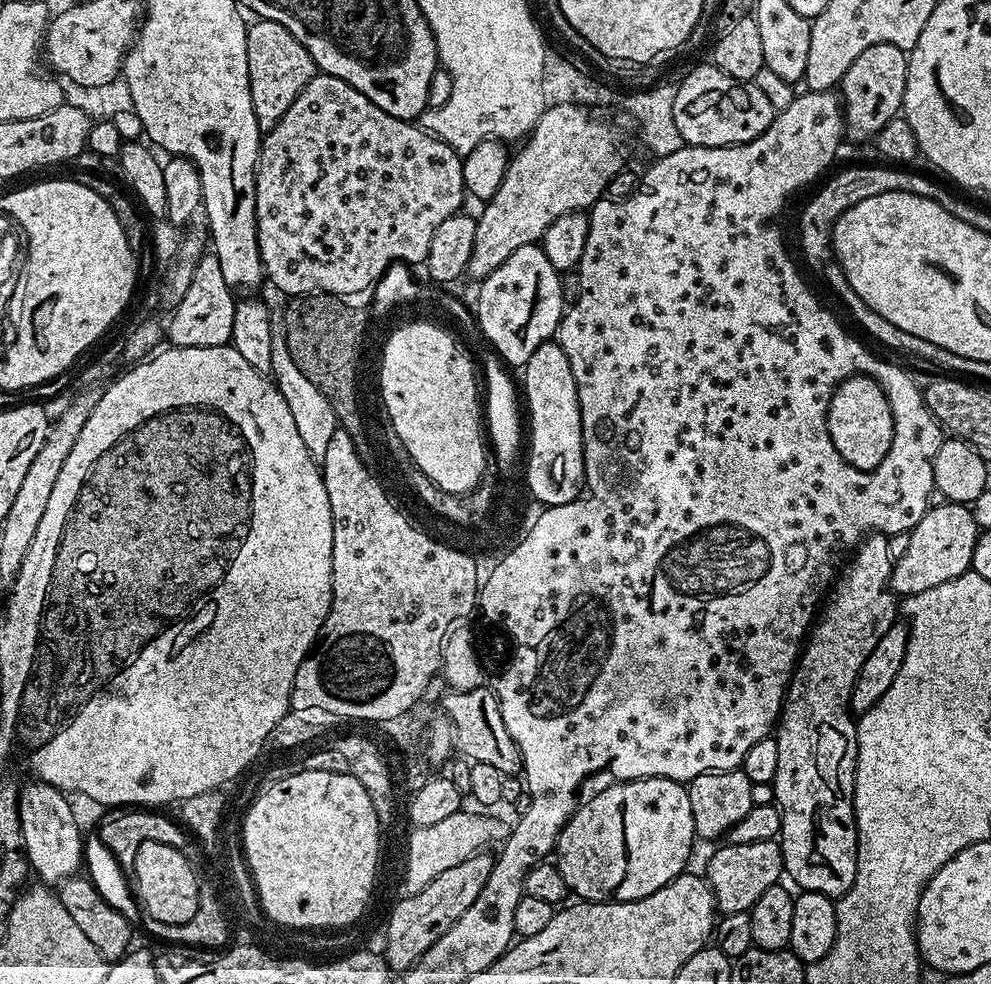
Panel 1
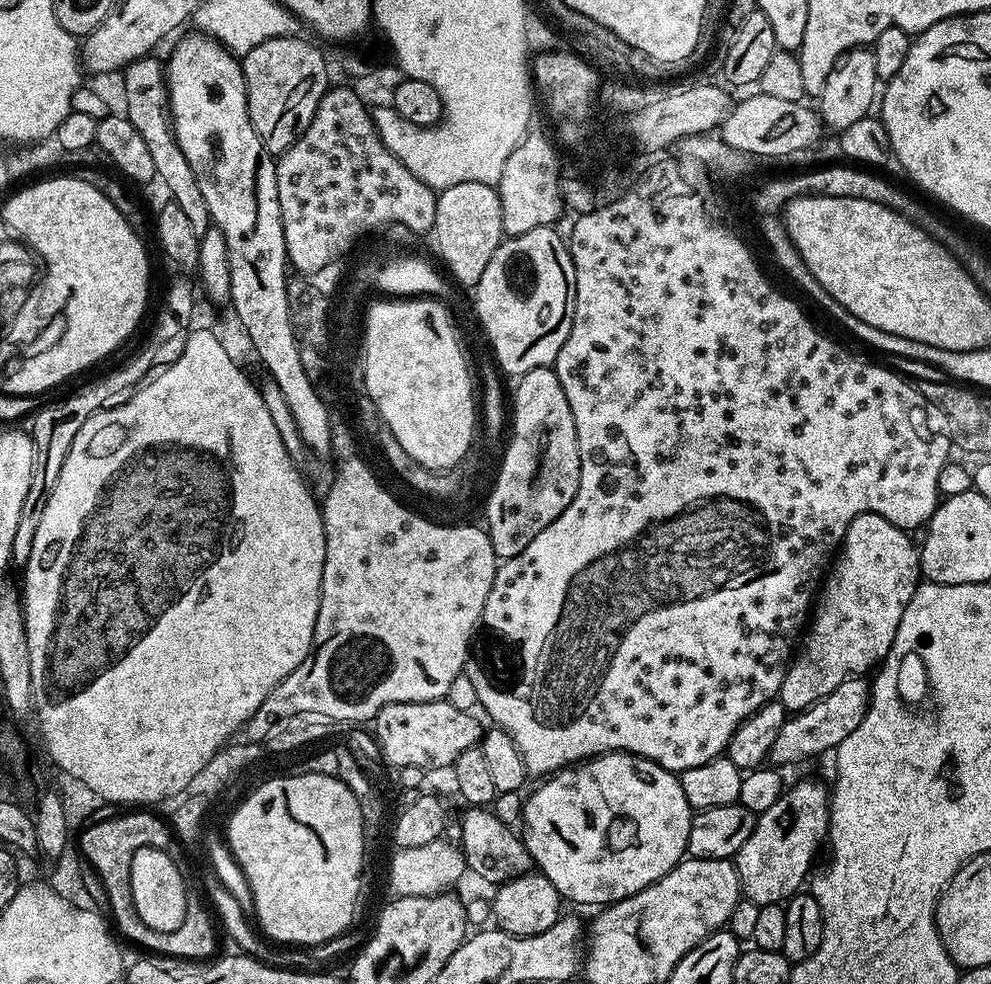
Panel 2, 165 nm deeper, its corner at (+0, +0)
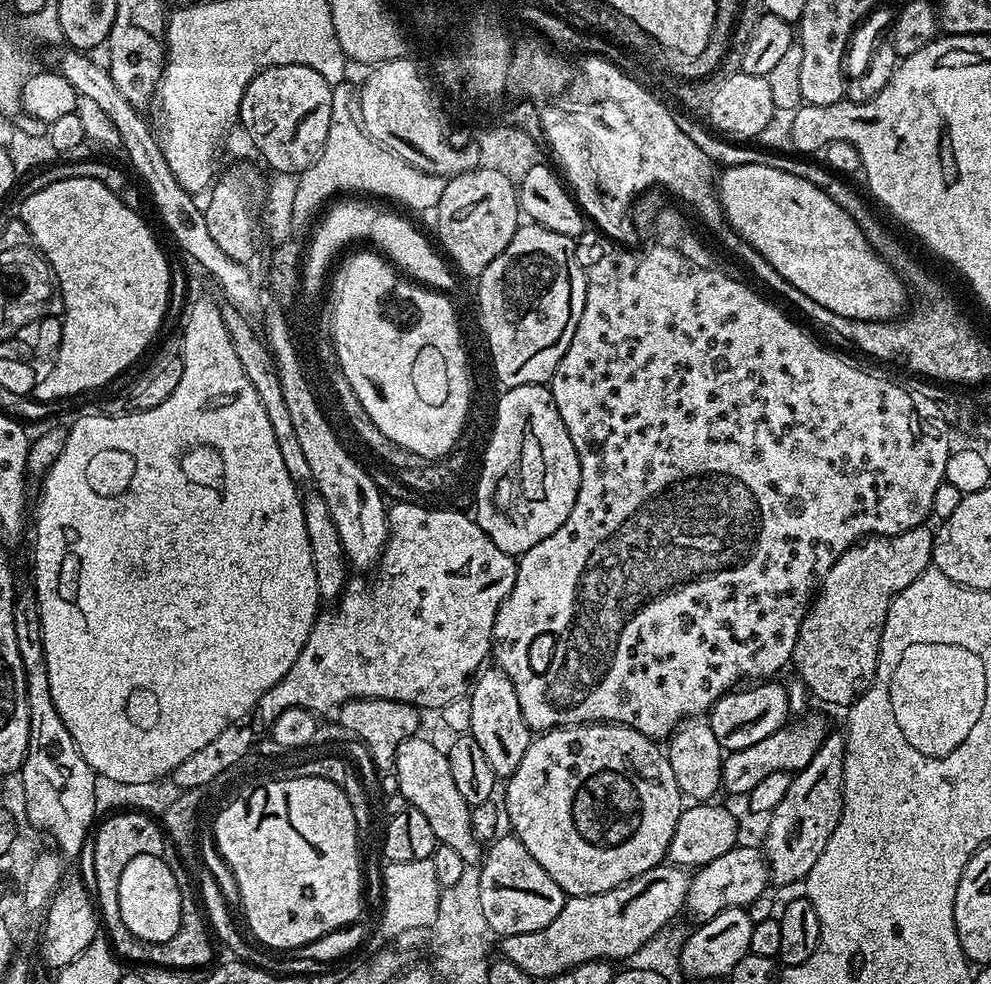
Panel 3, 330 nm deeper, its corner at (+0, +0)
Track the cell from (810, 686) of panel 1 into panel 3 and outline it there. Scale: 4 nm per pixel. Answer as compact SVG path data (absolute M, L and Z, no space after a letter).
M921 526L893 536L870 536L847 548L834 562L834 566L830 566L808 613L804 615L791 662L791 667L796 668L795 675L815 699L817 696L828 704L840 704L847 698L848 692L859 694L871 686L890 602L932 564L933 535L931 527Z

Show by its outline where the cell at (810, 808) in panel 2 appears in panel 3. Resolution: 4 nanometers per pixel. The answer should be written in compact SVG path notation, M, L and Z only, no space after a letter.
M829 731L822 746L818 746L818 754L814 754L808 765L792 776L786 798L782 798L767 817L768 829L764 832L762 851L773 885L799 885L810 874L814 862L818 862L822 850L826 850L826 842L830 842L830 834L834 834L844 809L845 754L845 733Z

